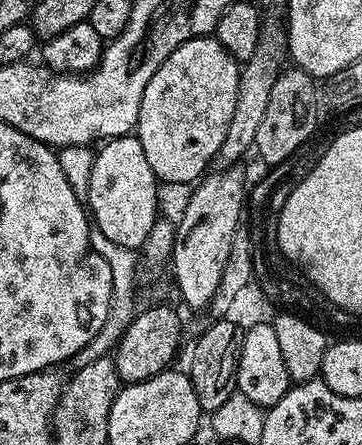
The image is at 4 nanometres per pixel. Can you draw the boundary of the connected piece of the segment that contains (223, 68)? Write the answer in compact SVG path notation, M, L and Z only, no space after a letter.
M208 35L181 43L181 47L177 47L177 51L173 51L173 55L169 55L157 71L153 71L153 79L149 79L145 95L141 95L137 136L141 147L145 147L145 159L149 159L149 167L153 167L160 182L190 186L208 172L207 164L218 158L237 102L240 68L240 62L235 61L225 47L221 47L219 40L214 35Z

